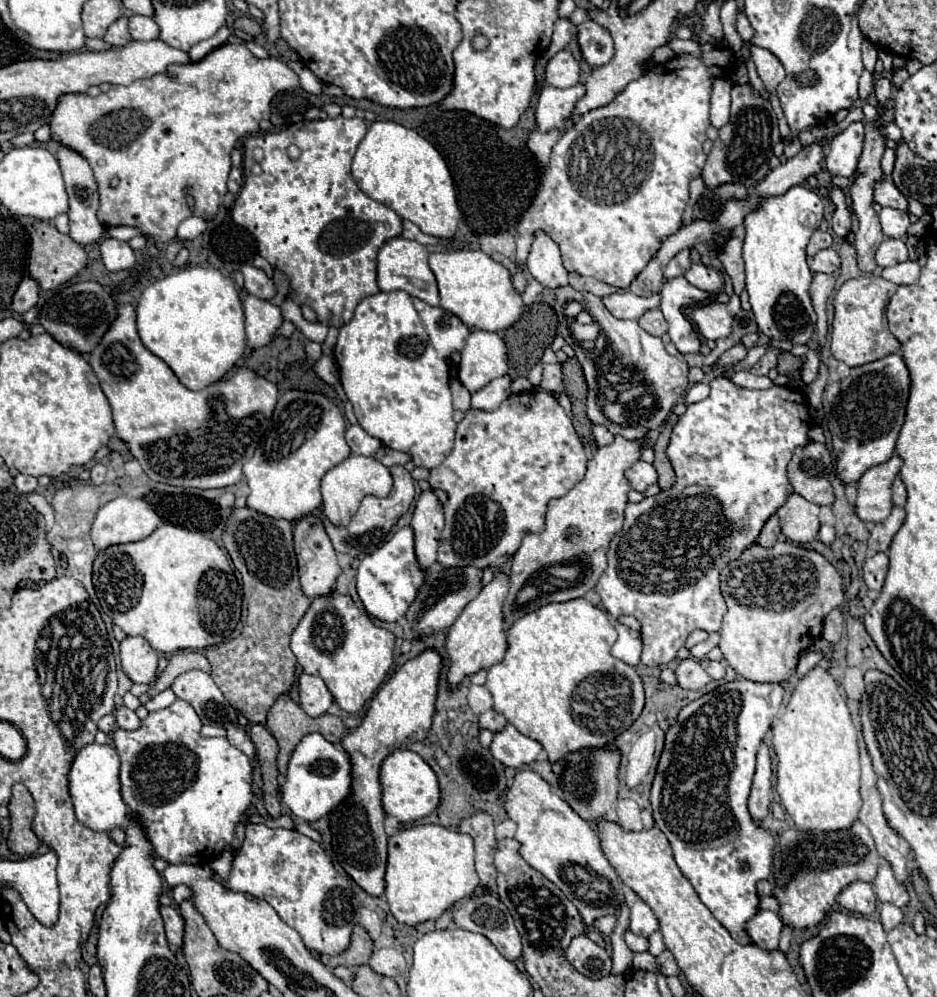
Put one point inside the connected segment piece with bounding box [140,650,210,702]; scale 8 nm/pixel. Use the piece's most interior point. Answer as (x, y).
(179, 663)

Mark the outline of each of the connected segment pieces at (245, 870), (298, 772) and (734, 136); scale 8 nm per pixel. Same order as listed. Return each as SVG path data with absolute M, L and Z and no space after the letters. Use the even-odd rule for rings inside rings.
M246 824L246 838L234 856L226 888L266 900L280 918L302 936L310 952L336 956L350 946L352 928L358 924L352 880L338 874L318 842L296 830Z
M314 732L304 736L296 746L288 764L286 782L282 784L280 798L290 808L292 816L316 822L350 796L350 782L352 782L352 766L346 750L328 742L326 738L322 738L322 734Z
M746 84L732 88L732 118L720 128L720 136L714 142L712 152L708 154L706 166L702 170L702 180L708 188L718 188L728 182L744 184L746 188L756 186L770 170L768 162L774 156L774 146L780 140L778 118L772 110L772 104Z

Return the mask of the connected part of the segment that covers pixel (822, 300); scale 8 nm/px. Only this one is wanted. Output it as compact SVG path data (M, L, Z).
M814 274L814 280L810 284L810 298L812 298L814 310L818 312L818 324L816 324L818 350L822 350L826 346L826 332L828 332L828 326L826 326L826 304L828 304L828 298L830 298L832 290L834 290L834 276Z

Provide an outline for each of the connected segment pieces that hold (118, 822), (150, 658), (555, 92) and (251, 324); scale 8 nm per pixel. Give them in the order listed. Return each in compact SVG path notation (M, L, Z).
M88 744L84 746L70 768L70 796L76 808L76 818L98 832L112 832L126 824L128 806L120 794L120 758L110 744Z
M128 636L120 642L122 670L132 682L154 682L158 670L158 652L142 636Z
M584 84L560 90L554 86L544 86L536 106L536 124L540 132L558 130L564 132L574 122L574 106L578 98L586 94Z
M248 296L244 300L244 314L246 314L246 334L250 348L270 344L284 322L280 306L254 296Z

